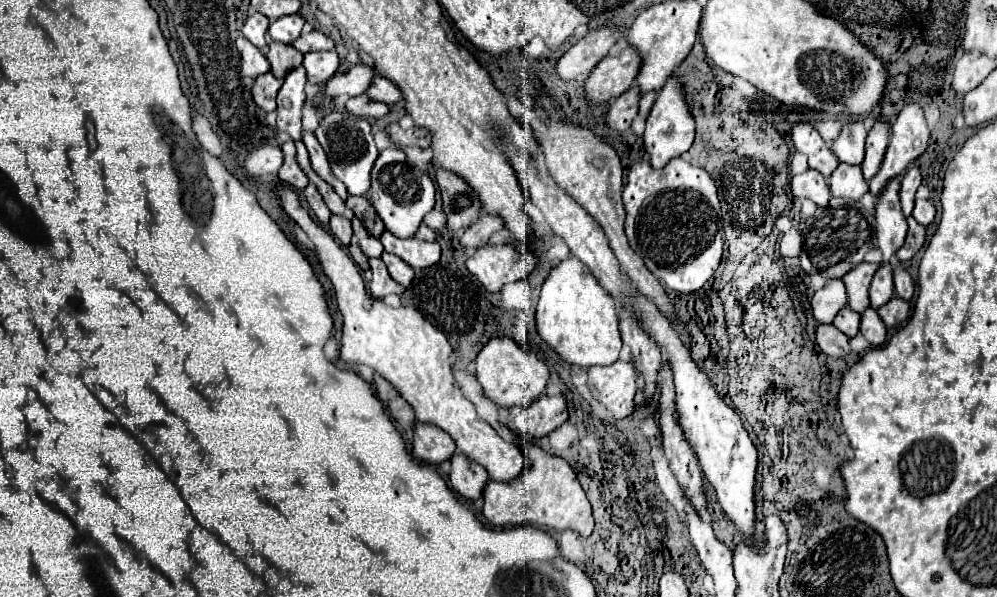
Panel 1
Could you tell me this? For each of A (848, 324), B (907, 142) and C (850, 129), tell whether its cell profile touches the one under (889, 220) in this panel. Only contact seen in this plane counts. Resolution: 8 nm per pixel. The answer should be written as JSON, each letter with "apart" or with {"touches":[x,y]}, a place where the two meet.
{"A":"apart","B":{"touches":[886,186]},"C":"apart"}

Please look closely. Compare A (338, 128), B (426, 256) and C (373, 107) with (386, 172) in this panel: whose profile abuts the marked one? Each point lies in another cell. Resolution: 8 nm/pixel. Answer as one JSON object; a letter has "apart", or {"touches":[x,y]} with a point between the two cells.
{"A":{"touches":[370,173]},"B":{"touches":[398,236]},"C":"apart"}

